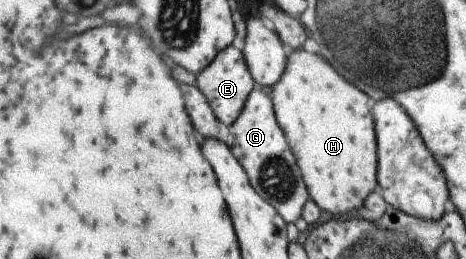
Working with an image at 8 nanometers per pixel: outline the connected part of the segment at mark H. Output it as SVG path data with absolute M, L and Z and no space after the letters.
M302 49L291 52L285 74L281 82L273 87L272 96L278 123L297 156L306 184L310 186L311 199L321 210L332 215L347 216L352 210L358 212L366 198L379 187L378 134L372 99L354 84L346 82L346 78L328 60Z

